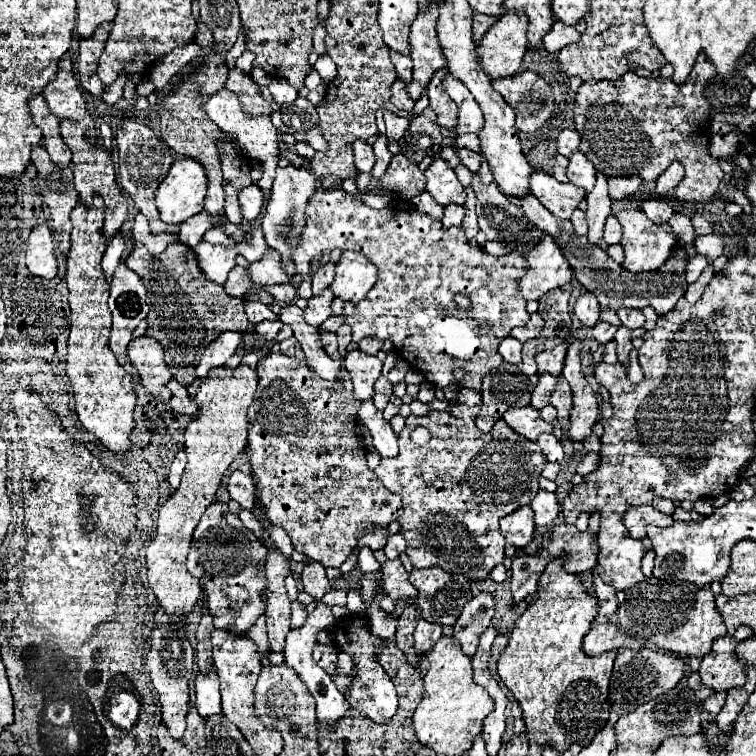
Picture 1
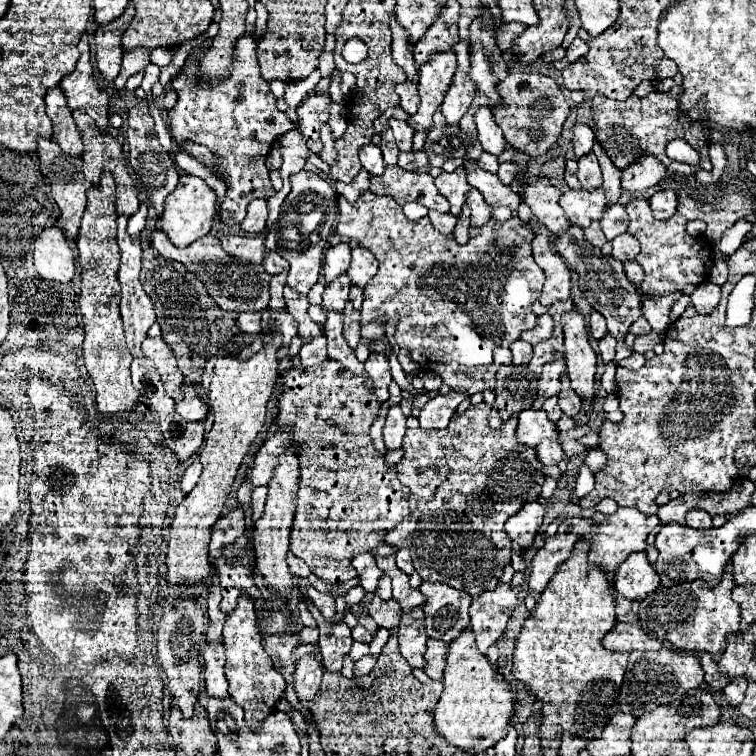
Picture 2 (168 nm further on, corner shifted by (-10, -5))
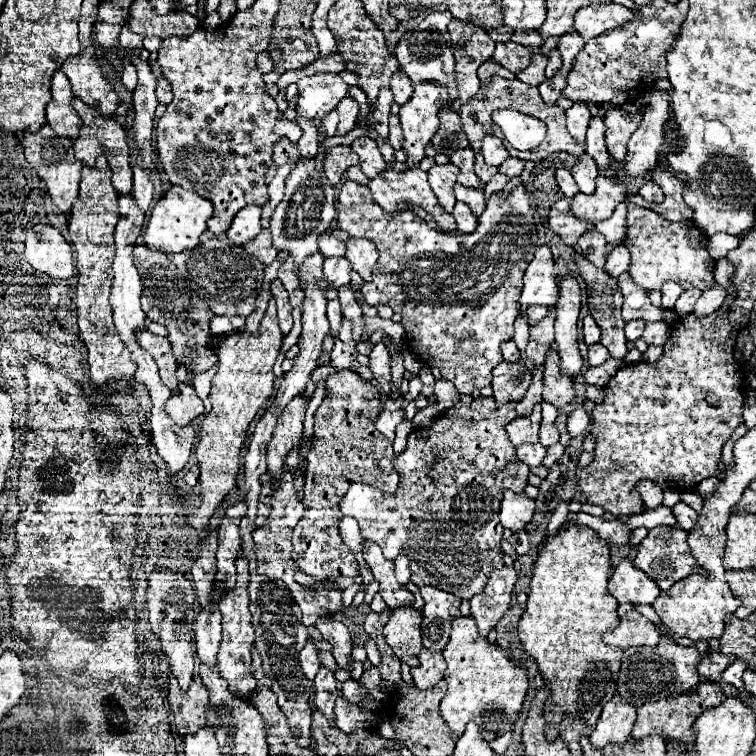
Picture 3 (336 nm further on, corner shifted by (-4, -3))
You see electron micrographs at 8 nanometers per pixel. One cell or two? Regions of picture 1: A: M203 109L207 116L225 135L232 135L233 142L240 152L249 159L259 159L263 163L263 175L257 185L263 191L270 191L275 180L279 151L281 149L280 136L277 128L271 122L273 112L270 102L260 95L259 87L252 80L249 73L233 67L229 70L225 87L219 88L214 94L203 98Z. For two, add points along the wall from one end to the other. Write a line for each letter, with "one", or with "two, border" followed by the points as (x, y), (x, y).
A: two, border (225, 87), (238, 96), (240, 107), (244, 111), (254, 115), (270, 115)

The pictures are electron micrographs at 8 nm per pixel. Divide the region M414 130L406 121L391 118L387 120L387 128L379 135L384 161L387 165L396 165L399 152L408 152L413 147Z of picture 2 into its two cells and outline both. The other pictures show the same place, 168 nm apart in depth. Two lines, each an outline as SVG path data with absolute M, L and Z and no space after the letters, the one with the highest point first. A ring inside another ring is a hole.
M391 118L387 120L387 126L391 128L393 132L396 146L398 146L399 152L408 152L413 147L414 130L406 123L406 121Z
M387 126L380 134L381 142L379 147L382 150L384 161L387 165L396 165L398 161L399 150L396 146L393 132L391 128Z

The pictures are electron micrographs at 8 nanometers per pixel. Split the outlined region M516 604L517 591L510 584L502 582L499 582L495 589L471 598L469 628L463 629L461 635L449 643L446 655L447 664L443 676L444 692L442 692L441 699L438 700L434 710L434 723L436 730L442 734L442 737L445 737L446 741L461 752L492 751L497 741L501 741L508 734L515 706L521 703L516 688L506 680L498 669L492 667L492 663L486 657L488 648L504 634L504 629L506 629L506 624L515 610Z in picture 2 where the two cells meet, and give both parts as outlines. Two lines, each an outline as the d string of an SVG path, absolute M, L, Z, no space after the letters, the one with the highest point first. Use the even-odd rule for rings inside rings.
M499 582L495 589L471 598L469 628L475 635L479 653L486 654L506 629L517 604L517 591L510 584Z
M470 628L463 629L461 635L449 643L446 661L444 692L434 710L436 730L461 752L492 751L497 741L508 734L515 706L521 703L519 693L498 669L492 667L486 654L479 653Z

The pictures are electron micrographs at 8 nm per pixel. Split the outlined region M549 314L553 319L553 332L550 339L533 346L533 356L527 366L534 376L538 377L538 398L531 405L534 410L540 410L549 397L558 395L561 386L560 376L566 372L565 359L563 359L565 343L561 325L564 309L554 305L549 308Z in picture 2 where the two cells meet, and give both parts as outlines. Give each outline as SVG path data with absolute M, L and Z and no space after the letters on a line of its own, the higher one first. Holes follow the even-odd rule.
M554 305L554 307L549 308L549 314L553 319L553 332L550 339L541 341L533 346L533 356L531 357L530 364L527 366L534 373L534 376L537 377L541 375L545 363L562 359L565 353L563 327L561 325L564 309Z
M558 359L545 363L542 373L537 378L538 398L532 403L531 408L540 410L549 397L557 396L560 390L560 376L566 372L565 359Z

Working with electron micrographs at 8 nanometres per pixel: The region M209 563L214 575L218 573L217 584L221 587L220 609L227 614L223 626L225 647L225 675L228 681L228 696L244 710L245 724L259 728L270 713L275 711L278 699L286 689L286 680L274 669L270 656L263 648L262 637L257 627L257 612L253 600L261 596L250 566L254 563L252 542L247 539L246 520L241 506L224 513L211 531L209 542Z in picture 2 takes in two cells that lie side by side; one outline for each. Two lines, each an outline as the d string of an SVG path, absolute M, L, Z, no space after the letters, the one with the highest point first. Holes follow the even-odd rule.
M238 505L231 509L228 514L224 513L212 528L209 542L209 563L214 570L214 575L218 573L218 579L220 579L217 581L218 586L221 587L219 607L223 613L232 613L243 593L247 593L247 596L250 596L252 600L261 596L250 570L251 564L254 563L254 551L252 550L252 542L247 539L246 520L241 506Z
M243 593L237 601L236 609L226 616L223 645L226 658L225 675L229 685L228 696L244 710L245 724L258 729L266 717L275 711L275 705L286 689L286 680L274 669L270 656L263 648L257 622L253 600L247 593Z

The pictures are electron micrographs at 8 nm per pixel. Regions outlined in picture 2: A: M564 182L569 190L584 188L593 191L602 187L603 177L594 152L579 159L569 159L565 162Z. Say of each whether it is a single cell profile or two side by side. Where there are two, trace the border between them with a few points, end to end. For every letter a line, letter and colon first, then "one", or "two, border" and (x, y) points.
A: two, border (577, 159), (576, 175), (581, 187)

